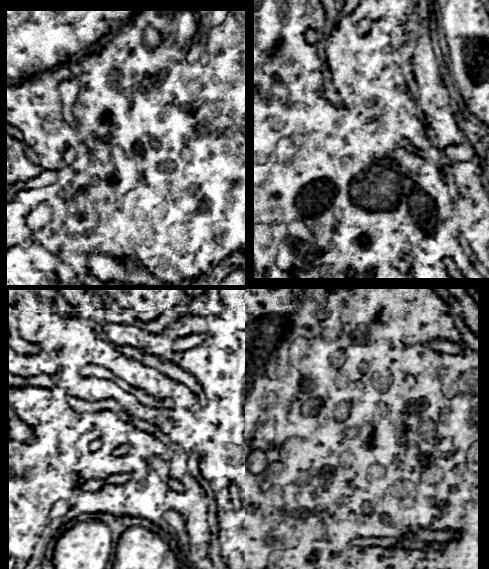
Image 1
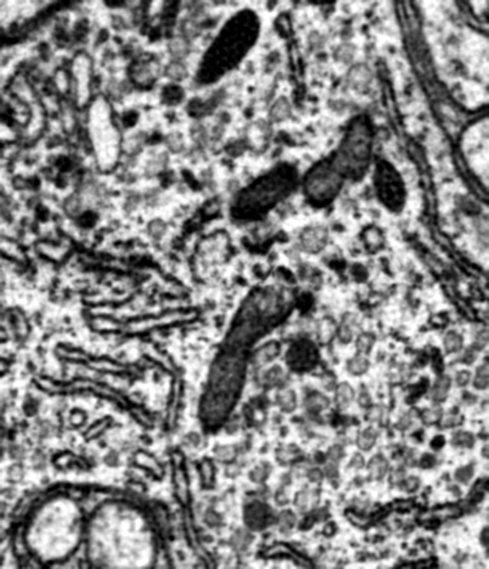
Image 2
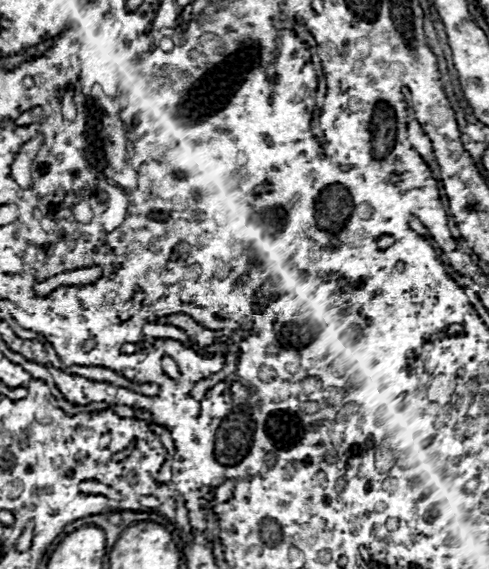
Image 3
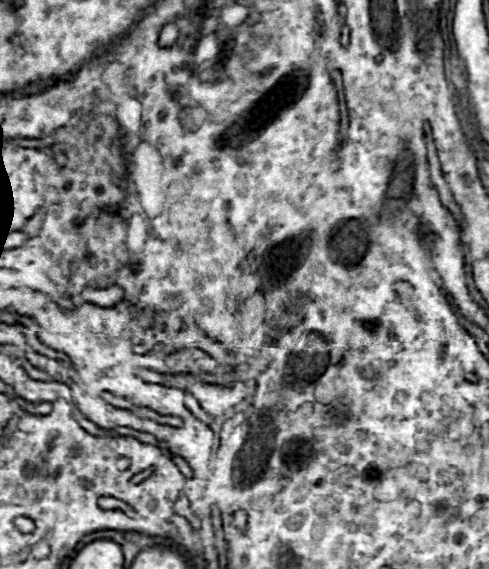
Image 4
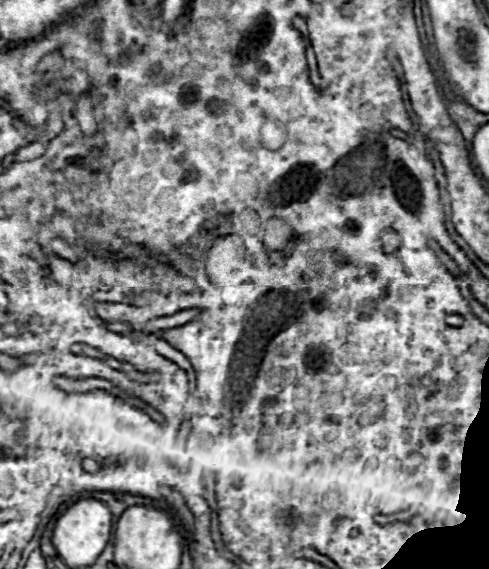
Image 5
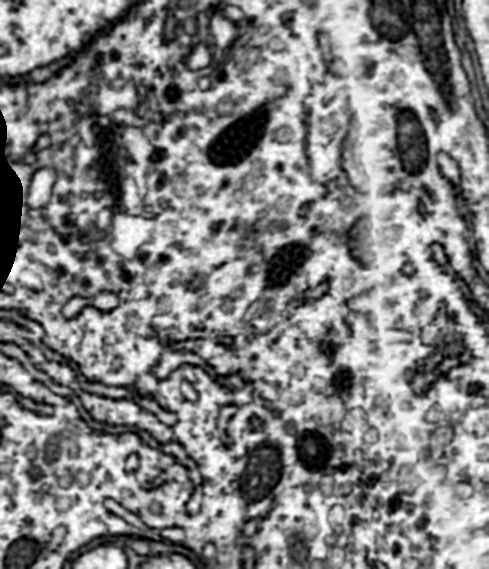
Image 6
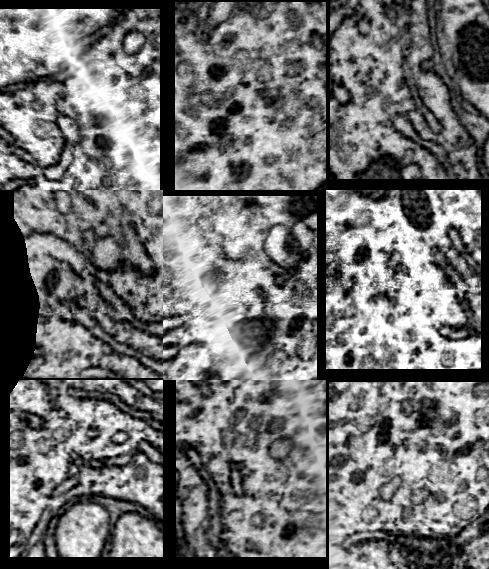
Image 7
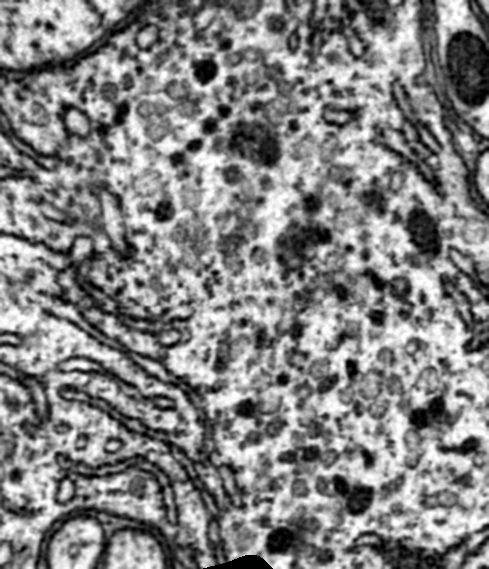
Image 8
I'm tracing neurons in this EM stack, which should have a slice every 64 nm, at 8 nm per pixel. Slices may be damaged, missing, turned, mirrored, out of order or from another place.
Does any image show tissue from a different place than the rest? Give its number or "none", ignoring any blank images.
none

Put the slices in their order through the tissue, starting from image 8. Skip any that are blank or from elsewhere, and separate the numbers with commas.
8, 7, 1, 5, 2, 4, 3, 6

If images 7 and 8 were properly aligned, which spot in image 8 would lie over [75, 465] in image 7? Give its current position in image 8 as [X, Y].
[66, 477]

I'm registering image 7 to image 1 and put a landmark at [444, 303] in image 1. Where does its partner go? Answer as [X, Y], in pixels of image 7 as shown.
[451, 282]

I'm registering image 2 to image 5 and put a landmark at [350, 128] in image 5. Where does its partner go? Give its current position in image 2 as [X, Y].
[334, 128]

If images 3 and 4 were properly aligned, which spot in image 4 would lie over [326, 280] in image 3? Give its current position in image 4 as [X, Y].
[342, 318]

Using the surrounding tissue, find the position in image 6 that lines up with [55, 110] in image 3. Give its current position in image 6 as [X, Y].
[77, 134]

